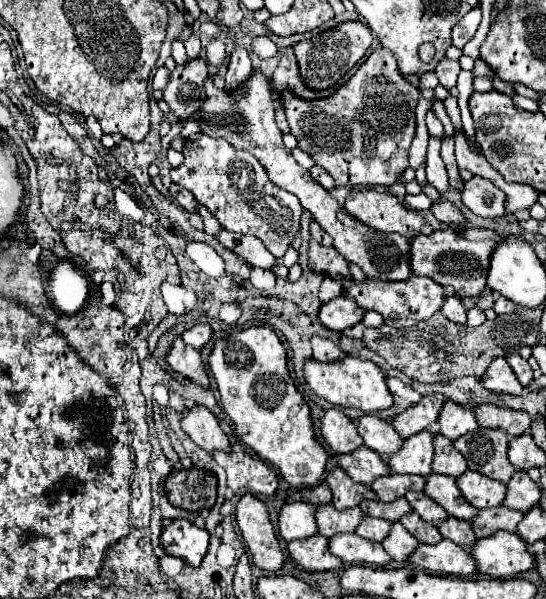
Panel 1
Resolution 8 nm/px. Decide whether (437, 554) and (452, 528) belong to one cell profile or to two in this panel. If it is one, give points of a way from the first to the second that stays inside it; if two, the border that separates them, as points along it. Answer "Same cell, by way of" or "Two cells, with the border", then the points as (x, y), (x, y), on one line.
Two cells, with the border (444, 538), (448, 539), (449, 541), (452, 541), (453, 543), (456, 543), (457, 545), (460, 545), (461, 547), (464, 547), (465, 549), (471, 550)

